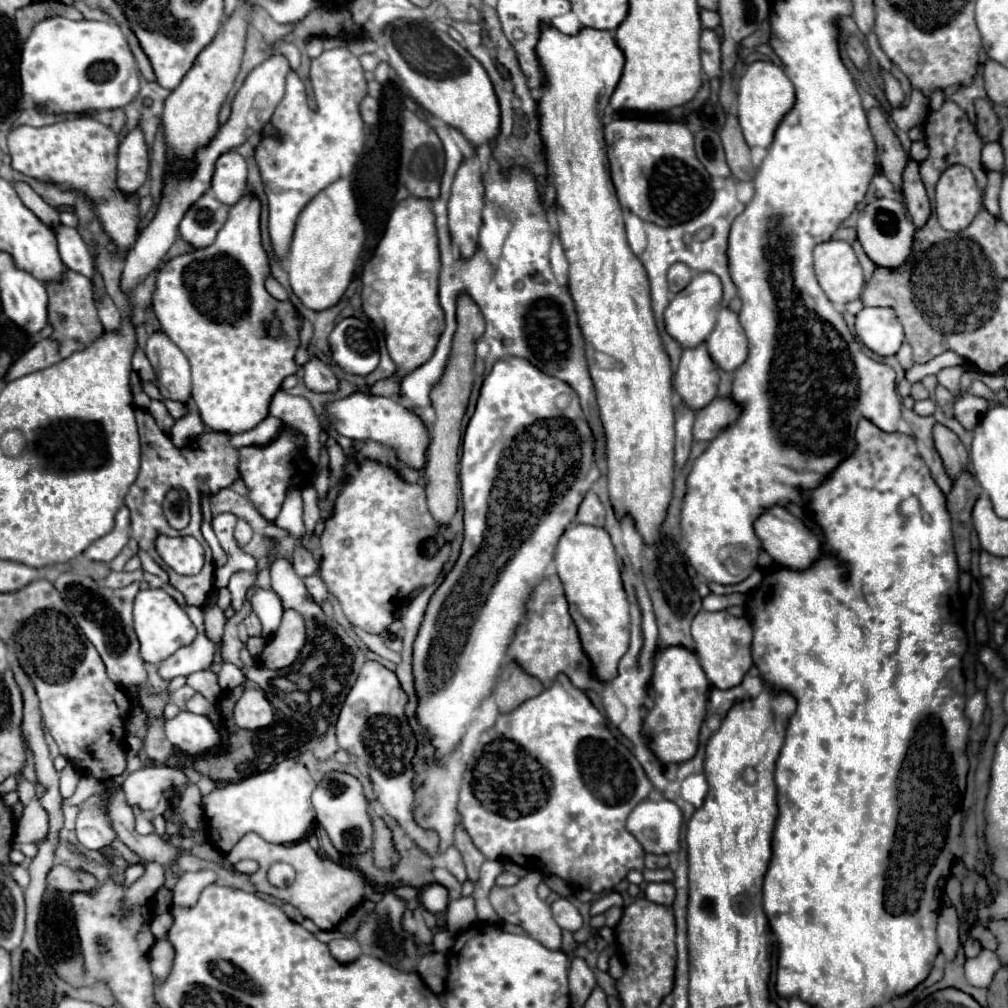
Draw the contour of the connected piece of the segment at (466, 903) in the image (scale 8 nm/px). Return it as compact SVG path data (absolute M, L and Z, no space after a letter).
M463 897L457 901L451 901L447 907L447 929L453 933L459 933L473 925L477 921L477 911L475 911L475 899L473 897Z

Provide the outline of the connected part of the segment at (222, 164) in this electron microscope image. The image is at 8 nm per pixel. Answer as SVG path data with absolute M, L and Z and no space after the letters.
M235 151L223 153L223 157L219 157L215 165L215 175L211 183L215 197L227 205L235 205L245 193L245 181L247 181L245 159Z

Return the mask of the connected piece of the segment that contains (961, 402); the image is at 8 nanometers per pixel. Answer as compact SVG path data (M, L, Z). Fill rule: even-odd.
M965 393L961 399L955 401L955 407L953 407L953 413L955 413L955 419L967 429L975 429L979 417L989 409L989 401L983 399L983 397L977 397L977 395L971 395L971 393Z

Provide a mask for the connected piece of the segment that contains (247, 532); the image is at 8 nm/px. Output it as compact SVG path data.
M241 519L237 521L237 527L235 527L235 541L237 541L239 547L243 547L251 541L251 527Z

